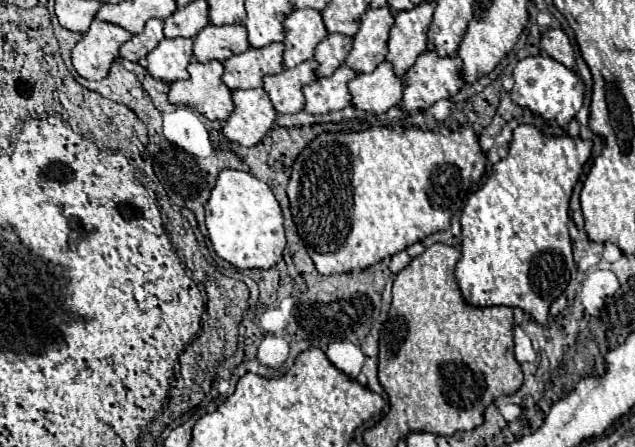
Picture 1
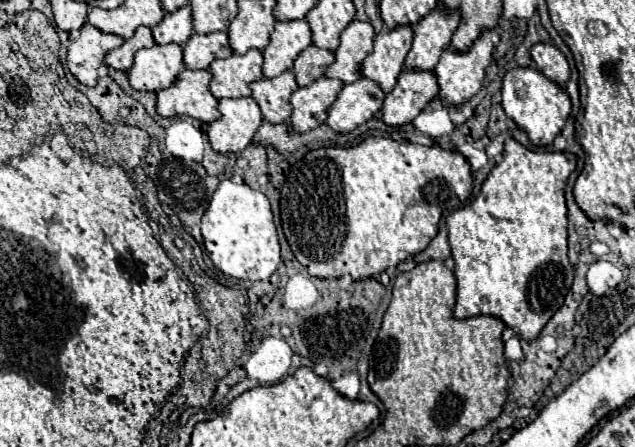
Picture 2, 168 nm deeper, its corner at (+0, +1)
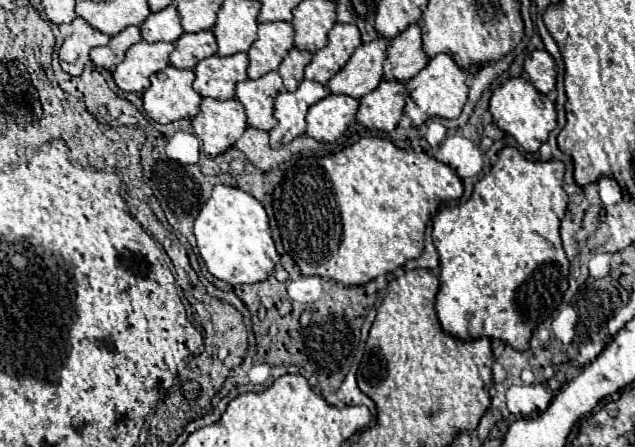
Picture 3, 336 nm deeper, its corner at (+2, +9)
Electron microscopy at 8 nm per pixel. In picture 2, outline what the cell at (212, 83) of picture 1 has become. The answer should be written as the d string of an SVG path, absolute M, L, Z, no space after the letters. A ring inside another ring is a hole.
M182 69L168 89L158 91L156 99L158 115L162 117L186 115L202 123L212 123L220 119L220 113L216 109L218 101L208 91L210 79L212 75L206 69L200 71Z

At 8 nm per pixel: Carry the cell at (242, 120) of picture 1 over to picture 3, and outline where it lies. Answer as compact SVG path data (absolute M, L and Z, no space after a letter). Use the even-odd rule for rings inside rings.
M202 99L200 113L192 117L192 127L202 141L206 157L216 157L228 151L246 131L248 117L238 99Z

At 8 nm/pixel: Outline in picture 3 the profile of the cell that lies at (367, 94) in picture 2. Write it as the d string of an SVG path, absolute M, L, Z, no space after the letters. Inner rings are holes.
M328 95L310 107L306 115L306 135L318 141L334 143L356 117L360 99L346 95Z

